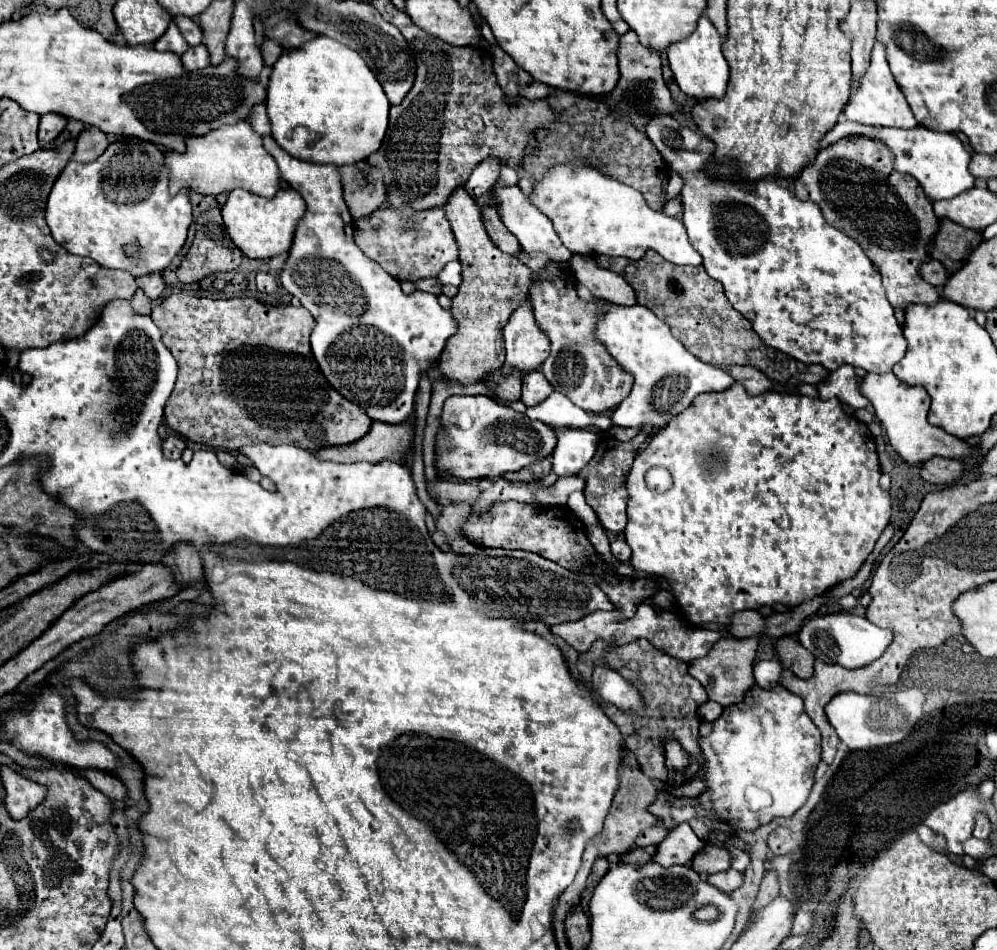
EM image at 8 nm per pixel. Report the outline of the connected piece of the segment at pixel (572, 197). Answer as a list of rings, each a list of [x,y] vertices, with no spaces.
[[[584,157],[558,163],[544,171],[534,183],[528,201],[554,223],[562,243],[576,255],[640,259],[648,249],[654,249],[670,263],[702,265],[702,257],[690,245],[686,229],[678,217],[650,209],[638,189],[618,181],[608,175],[602,165],[592,165]]]

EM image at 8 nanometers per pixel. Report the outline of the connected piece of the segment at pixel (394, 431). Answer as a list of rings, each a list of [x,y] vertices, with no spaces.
[[[412,421],[404,425],[384,425],[372,423],[370,431],[354,443],[348,445],[332,445],[314,455],[322,461],[336,461],[336,463],[354,463],[354,461],[368,461],[378,463],[384,459],[402,459],[410,457],[412,451],[412,437],[414,427]]]

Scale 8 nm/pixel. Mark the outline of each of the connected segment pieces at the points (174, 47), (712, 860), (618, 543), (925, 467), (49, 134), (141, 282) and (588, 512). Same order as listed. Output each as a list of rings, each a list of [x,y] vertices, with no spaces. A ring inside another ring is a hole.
[[[172,23],[166,33],[154,43],[154,49],[156,51],[174,51],[176,55],[182,55],[186,49],[188,49],[188,43],[184,41],[184,37],[180,35],[178,27]]]
[[[706,845],[692,861],[692,869],[698,873],[714,873],[714,871],[724,871],[732,863],[732,853],[724,847],[716,845]]]
[[[616,537],[612,541],[612,555],[618,559],[618,561],[628,561],[630,559],[630,549],[628,549],[628,543],[622,539],[622,537]]]
[[[932,457],[930,461],[922,463],[920,467],[920,477],[928,483],[934,485],[944,485],[944,483],[952,483],[956,479],[962,477],[964,473],[964,463],[956,461],[956,459],[944,459],[944,457]]]
[[[46,113],[40,117],[40,129],[38,129],[38,139],[40,147],[46,147],[50,141],[58,137],[58,133],[66,127],[68,119],[58,115],[58,113]]]
[[[148,275],[148,277],[140,277],[136,279],[138,283],[138,289],[144,291],[146,297],[150,299],[158,299],[164,291],[164,281],[162,281],[162,275]]]
[[[582,491],[570,493],[570,497],[568,497],[568,507],[570,507],[586,525],[596,525],[596,523],[600,523],[598,517],[596,517],[596,513],[592,513],[592,507],[586,503]]]

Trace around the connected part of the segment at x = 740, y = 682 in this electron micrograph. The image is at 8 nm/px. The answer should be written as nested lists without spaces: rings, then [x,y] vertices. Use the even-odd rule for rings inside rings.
[[[724,637],[720,639],[714,649],[702,657],[690,663],[690,675],[694,679],[698,679],[704,689],[708,691],[710,701],[716,701],[724,707],[738,703],[746,691],[754,685],[754,673],[752,673],[752,663],[754,663],[754,647],[756,647],[758,639],[732,639],[732,637]]]

